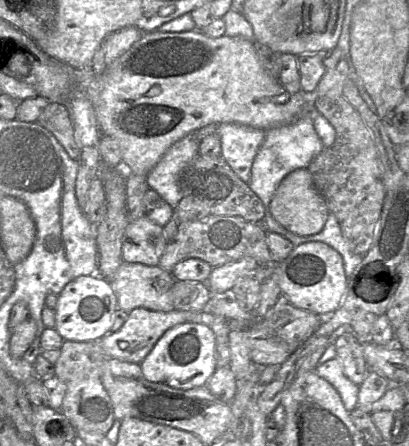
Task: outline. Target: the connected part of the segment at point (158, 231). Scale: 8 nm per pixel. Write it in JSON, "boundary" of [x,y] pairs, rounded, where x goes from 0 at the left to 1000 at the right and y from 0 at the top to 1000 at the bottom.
{"boundary":[[[350,482],[313,500],[298,540],[298,581],[308,590],[384,596],[408,543],[399,509]]]}

